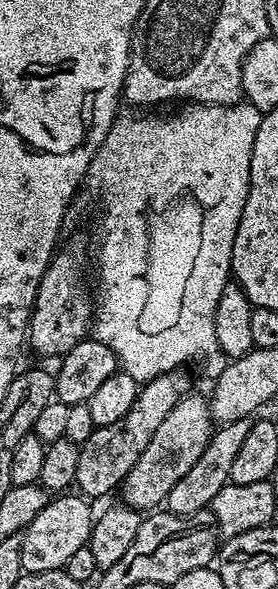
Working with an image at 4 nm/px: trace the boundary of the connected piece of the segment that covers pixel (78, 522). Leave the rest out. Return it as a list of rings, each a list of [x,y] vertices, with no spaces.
[[[64,492],[49,500],[46,508],[42,508],[42,512],[38,512],[38,516],[34,516],[20,534],[24,573],[63,570],[66,560],[70,560],[78,548],[87,546],[94,521],[94,510],[92,514],[88,506],[91,506],[89,499],[76,492]]]

